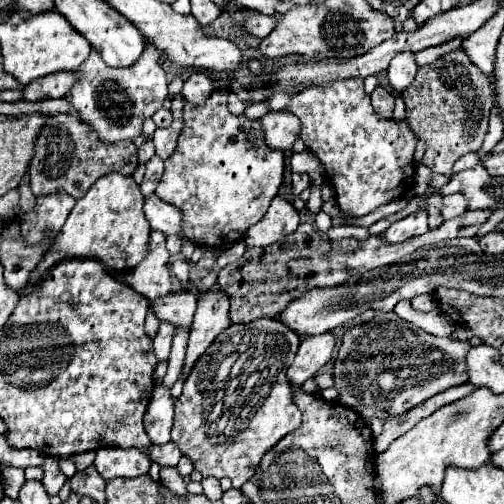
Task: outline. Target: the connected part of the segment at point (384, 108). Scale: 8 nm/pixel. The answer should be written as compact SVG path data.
M377 87L370 95L373 109L377 111L379 117L383 119L391 119L391 113L393 113L393 105L395 105L395 97L393 93L389 93L387 89L383 87Z

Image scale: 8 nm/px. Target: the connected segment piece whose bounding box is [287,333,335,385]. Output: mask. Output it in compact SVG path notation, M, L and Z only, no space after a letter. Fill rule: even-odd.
M323 333L319 337L305 337L295 355L295 361L289 365L287 379L293 385L303 385L331 359L333 347L335 347L333 333Z

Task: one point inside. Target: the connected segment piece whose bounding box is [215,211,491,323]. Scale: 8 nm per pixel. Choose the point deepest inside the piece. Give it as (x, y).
(262, 282)

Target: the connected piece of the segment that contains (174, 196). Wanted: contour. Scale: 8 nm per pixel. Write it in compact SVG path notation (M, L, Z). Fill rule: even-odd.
M215 91L203 105L185 105L185 127L175 153L165 161L165 173L155 193L169 205L183 211L183 233L203 247L227 247L247 233L251 225L263 219L271 199L277 195L283 181L283 153L271 151L263 139L259 121L249 121L243 115L235 117L227 109L229 91Z

